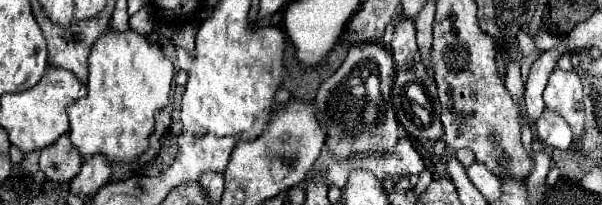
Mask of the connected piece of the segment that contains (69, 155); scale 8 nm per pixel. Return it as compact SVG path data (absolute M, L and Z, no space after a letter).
M68 134L60 136L60 140L56 140L56 144L44 148L40 154L42 172L46 174L48 180L52 180L56 184L70 182L80 172L80 166L82 166L82 158L72 148Z

